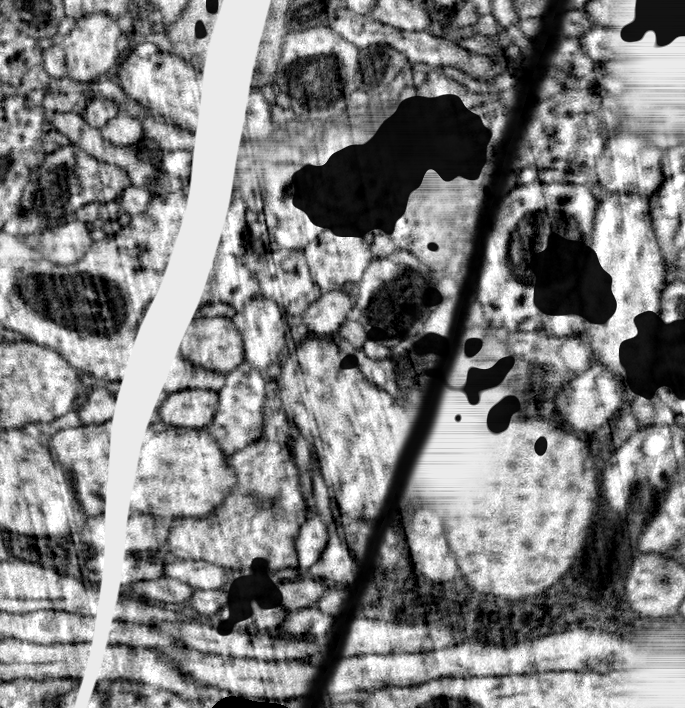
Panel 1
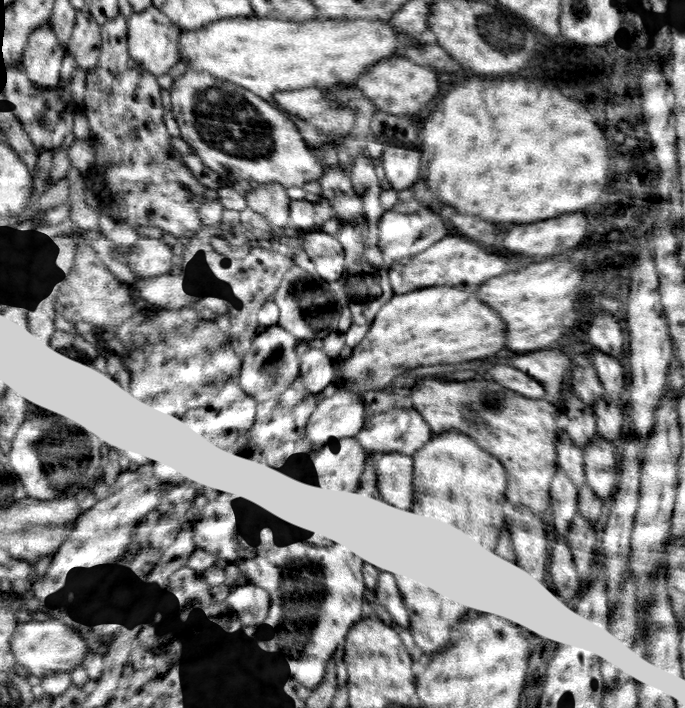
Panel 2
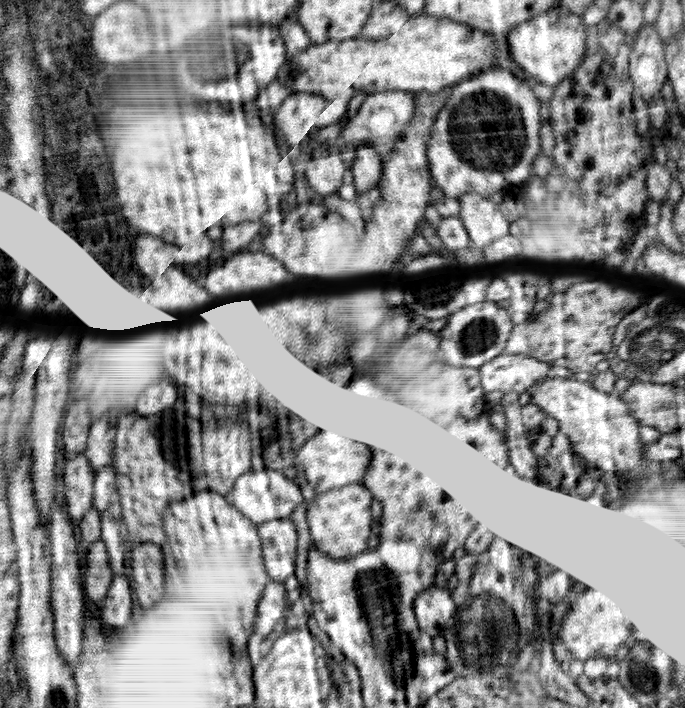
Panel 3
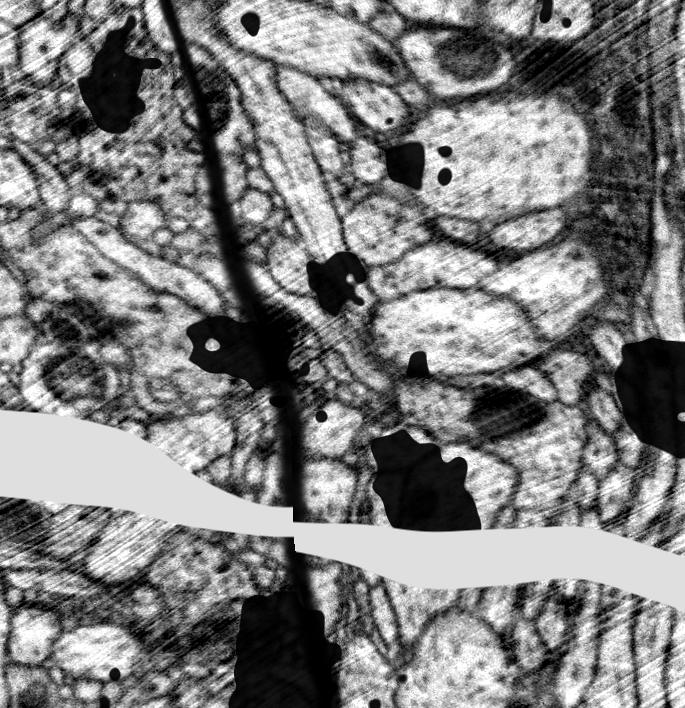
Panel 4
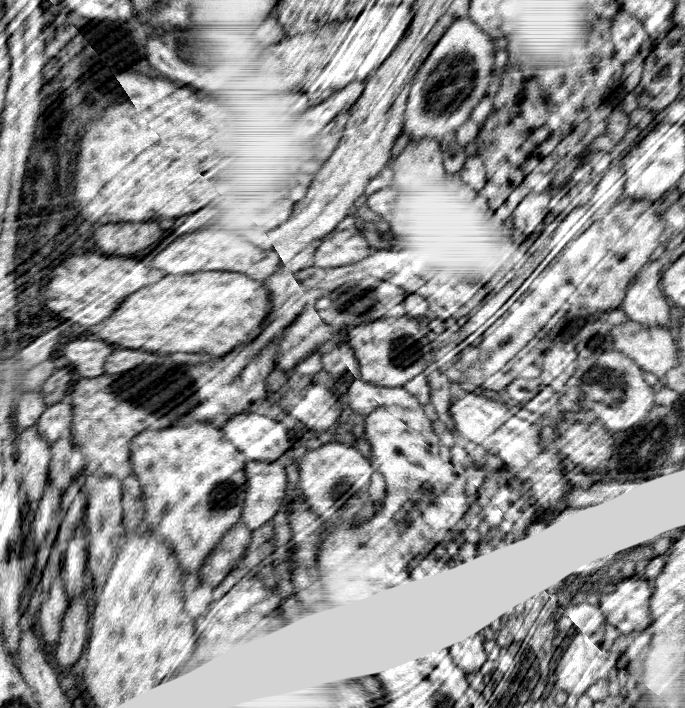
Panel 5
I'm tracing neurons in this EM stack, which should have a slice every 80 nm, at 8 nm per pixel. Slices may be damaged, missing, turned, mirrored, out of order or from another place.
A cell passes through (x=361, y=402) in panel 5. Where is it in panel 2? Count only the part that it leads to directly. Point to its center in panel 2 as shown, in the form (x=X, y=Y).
(x=317, y=372)

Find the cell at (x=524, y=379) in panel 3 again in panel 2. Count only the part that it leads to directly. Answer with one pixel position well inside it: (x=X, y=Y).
(x=224, y=420)

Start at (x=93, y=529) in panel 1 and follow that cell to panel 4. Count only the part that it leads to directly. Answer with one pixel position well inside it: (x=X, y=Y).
(x=495, y=604)

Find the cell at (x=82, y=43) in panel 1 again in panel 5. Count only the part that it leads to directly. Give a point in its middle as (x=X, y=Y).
(x=592, y=654)

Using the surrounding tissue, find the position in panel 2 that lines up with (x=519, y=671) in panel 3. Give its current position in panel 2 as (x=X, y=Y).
(x=153, y=673)

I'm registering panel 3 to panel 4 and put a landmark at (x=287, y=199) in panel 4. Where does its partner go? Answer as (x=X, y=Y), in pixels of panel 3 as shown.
(x=416, y=220)

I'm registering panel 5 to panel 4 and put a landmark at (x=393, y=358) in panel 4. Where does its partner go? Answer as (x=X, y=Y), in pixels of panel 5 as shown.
(x=262, y=340)

